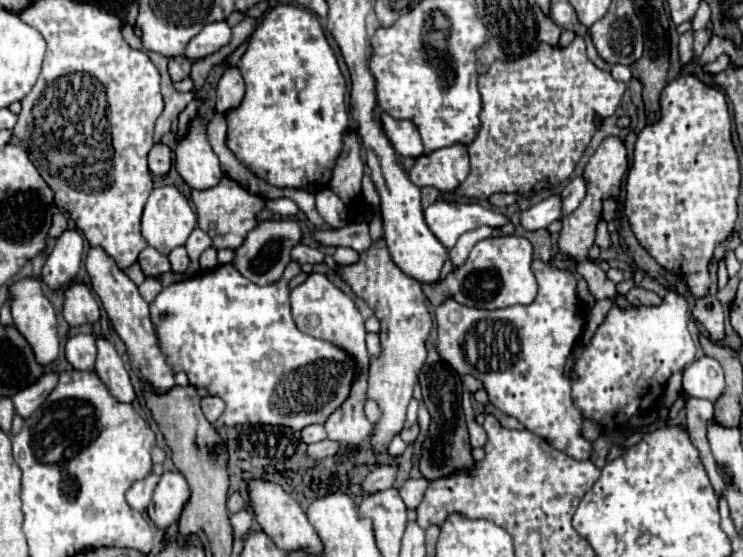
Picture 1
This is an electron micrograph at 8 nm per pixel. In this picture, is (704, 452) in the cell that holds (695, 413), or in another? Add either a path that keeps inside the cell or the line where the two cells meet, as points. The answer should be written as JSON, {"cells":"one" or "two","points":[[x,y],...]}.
{"cells":"one","points":[[698,432]]}

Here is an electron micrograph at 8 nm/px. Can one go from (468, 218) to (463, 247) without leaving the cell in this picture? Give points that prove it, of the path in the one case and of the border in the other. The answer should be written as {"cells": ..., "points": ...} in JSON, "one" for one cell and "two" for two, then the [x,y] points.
{"cells":"two","points":[[449,250],[455,246],[457,240],[465,232],[475,230],[479,226],[490,226],[496,231]]}

